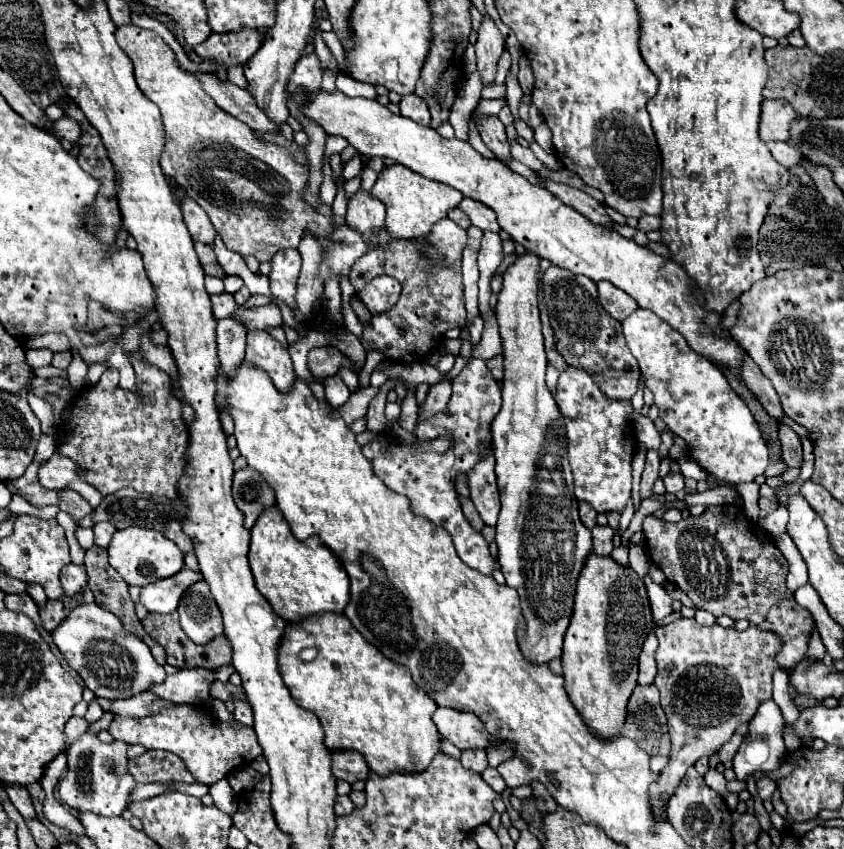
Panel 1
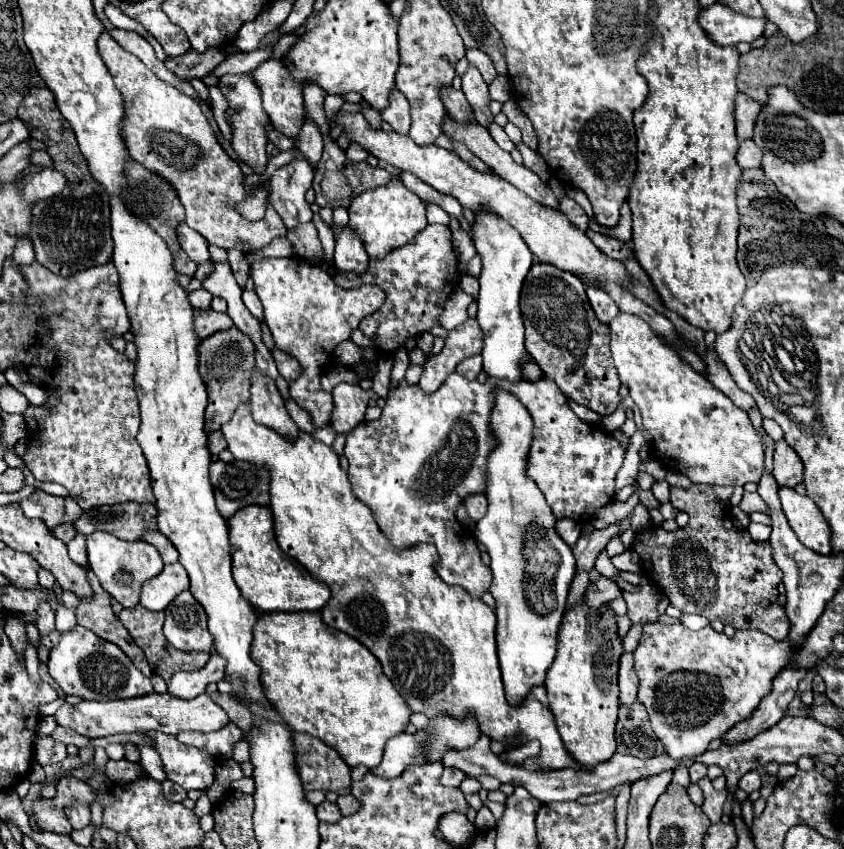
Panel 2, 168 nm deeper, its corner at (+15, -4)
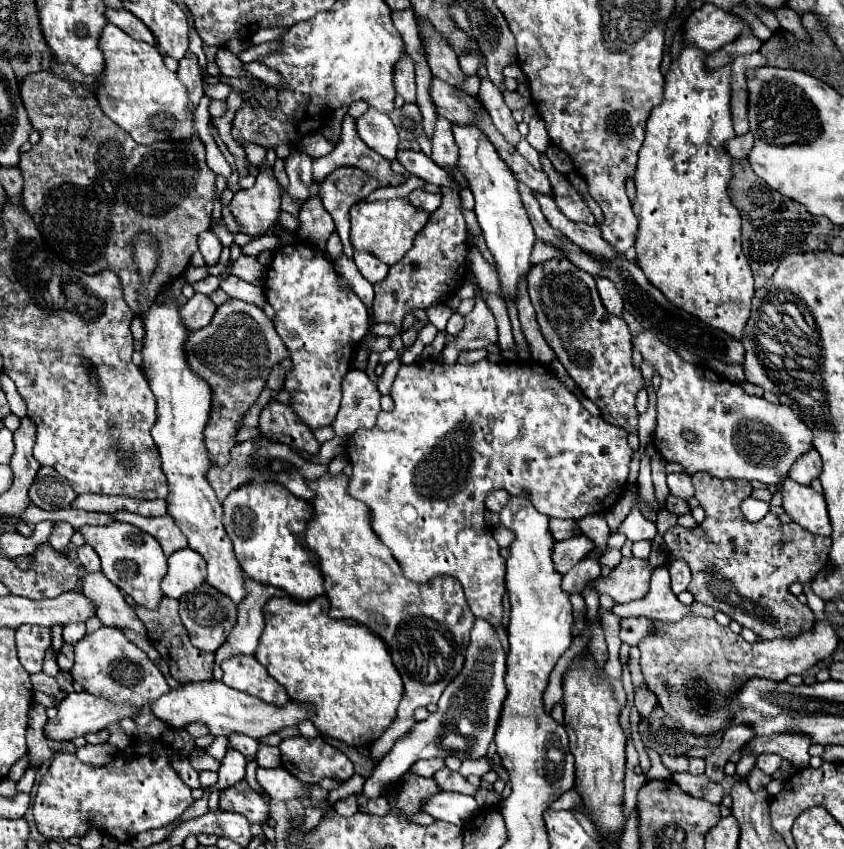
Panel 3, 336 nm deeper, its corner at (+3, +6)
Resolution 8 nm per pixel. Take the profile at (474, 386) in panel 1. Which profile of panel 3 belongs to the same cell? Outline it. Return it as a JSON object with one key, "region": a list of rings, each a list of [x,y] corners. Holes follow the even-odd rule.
{"region":[[[489,359],[471,363],[471,365],[463,365],[463,363],[453,363],[453,365],[445,365],[441,361],[419,361],[413,365],[401,365],[393,387],[391,387],[391,397],[395,399],[395,409],[391,413],[379,413],[377,425],[373,429],[357,429],[357,433],[353,433],[353,437],[349,437],[347,441],[347,455],[349,461],[353,465],[353,475],[349,477],[349,495],[363,501],[369,511],[371,511],[371,527],[375,531],[375,535],[381,539],[381,543],[385,547],[389,547],[391,555],[397,559],[397,563],[403,569],[403,575],[413,581],[413,583],[427,583],[433,577],[443,577],[443,575],[451,575],[455,577],[465,593],[465,599],[471,607],[471,613],[475,617],[483,617],[485,621],[489,621],[493,627],[497,627],[501,623],[503,617],[503,593],[505,593],[505,559],[499,555],[499,545],[493,539],[493,535],[487,535],[489,529],[483,521],[483,513],[485,513],[485,497],[487,493],[495,491],[495,489],[505,489],[509,495],[513,497],[527,497],[533,507],[547,515],[547,517],[559,517],[559,519],[581,519],[591,513],[607,513],[613,509],[613,505],[617,503],[617,499],[623,495],[625,485],[627,485],[627,475],[629,475],[629,463],[631,463],[631,447],[627,445],[627,435],[621,427],[609,425],[605,423],[601,417],[591,415],[581,403],[579,399],[555,377],[553,371],[549,371],[545,365],[537,365],[537,361],[501,361],[499,363],[491,363]],[[405,505],[413,505],[417,509],[417,521],[413,525],[405,523],[405,519],[401,517],[401,509]]]}

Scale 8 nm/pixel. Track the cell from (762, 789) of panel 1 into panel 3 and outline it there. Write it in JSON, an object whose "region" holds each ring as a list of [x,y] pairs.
{"region":[[[763,753],[763,755],[757,757],[757,767],[759,767],[763,773],[773,775],[773,773],[781,767],[781,761],[783,761],[783,757],[779,757],[779,755],[775,755],[775,753]]]}

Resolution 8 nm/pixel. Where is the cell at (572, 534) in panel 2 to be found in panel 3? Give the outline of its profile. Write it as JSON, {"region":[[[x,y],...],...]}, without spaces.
{"region":[[[551,519],[549,521],[549,533],[555,541],[563,541],[575,535],[581,535],[581,529],[573,519]]]}

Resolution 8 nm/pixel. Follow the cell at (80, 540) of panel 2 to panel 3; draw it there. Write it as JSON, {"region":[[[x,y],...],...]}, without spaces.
{"region":[[[83,545],[81,549],[77,549],[77,555],[79,555],[79,561],[81,561],[85,571],[89,571],[89,573],[101,571],[101,561],[99,561],[97,553],[89,545]]]}

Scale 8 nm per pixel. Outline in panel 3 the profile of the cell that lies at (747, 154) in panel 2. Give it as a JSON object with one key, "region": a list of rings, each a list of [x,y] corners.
{"region":[[[745,133],[741,137],[733,137],[725,143],[725,151],[733,157],[733,159],[745,159],[749,149],[753,147],[753,135]]]}

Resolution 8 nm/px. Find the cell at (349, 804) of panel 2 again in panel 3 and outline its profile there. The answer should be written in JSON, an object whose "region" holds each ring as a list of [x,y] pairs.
{"region":[[[361,793],[357,797],[359,797],[359,807],[363,811],[367,811],[367,813],[373,813],[373,815],[383,817],[383,815],[387,815],[391,811],[391,805],[383,797],[377,797],[377,801],[367,801]]]}

